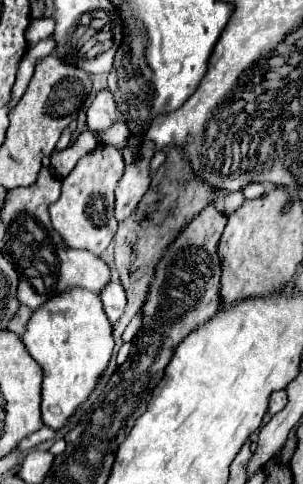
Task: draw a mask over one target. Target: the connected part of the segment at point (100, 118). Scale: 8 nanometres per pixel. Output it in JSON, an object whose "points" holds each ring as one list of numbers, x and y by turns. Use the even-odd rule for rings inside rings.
{"points":[[99,91,99,95,95,97,95,101,91,103,91,107,87,111,89,131,91,133,107,131,119,119,121,119,121,115,119,115,119,109,117,109,113,95,109,91]]}

